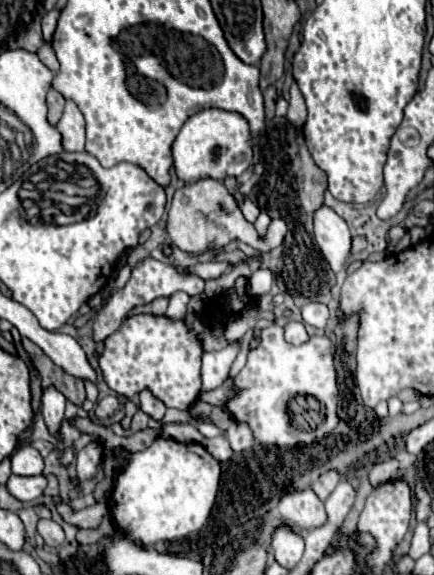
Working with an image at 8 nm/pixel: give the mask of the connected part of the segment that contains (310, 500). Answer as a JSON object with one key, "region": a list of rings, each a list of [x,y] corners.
{"region":[[[311,489],[283,495],[277,509],[289,525],[301,531],[309,531],[309,529],[315,529],[327,523],[323,501]]]}

